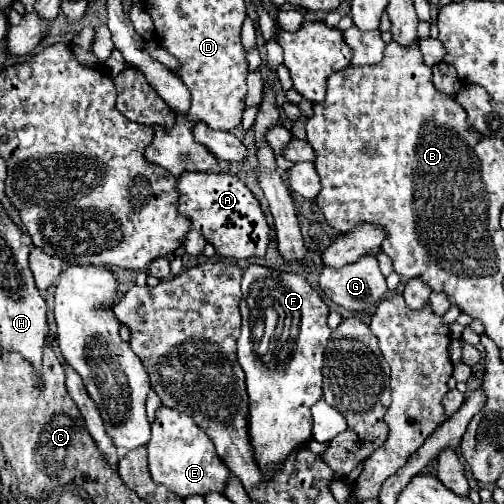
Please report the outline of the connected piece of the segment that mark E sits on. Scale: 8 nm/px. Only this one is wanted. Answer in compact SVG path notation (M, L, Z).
M161 406L155 414L151 430L153 434L147 444L147 466L153 482L163 484L181 498L193 494L207 496L209 492L225 492L229 482L229 468L223 464L223 460L219 460L211 438L205 436L205 432L193 422L191 416Z

